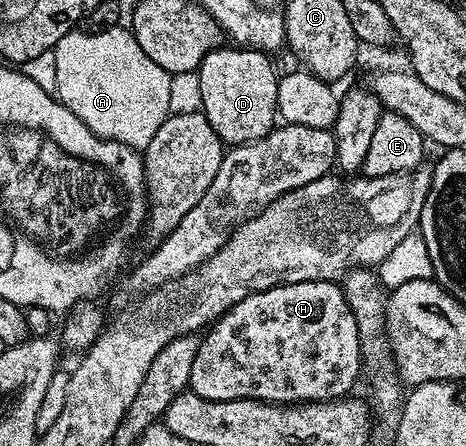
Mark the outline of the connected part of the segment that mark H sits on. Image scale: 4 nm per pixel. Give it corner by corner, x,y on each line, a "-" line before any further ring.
308,281
307,283
284,283
269,287
267,291
252,291
248,297
232,305
223,315
213,320
212,326
201,336
196,361
192,361
192,377
189,390
195,391
200,397
212,401
232,401
233,399
258,399
261,403
277,403
279,405
297,405
300,403
328,403
332,399
340,399
351,394
354,382
360,379
363,370
360,337
356,329
356,317
352,317
352,309
346,300
345,290
337,282

